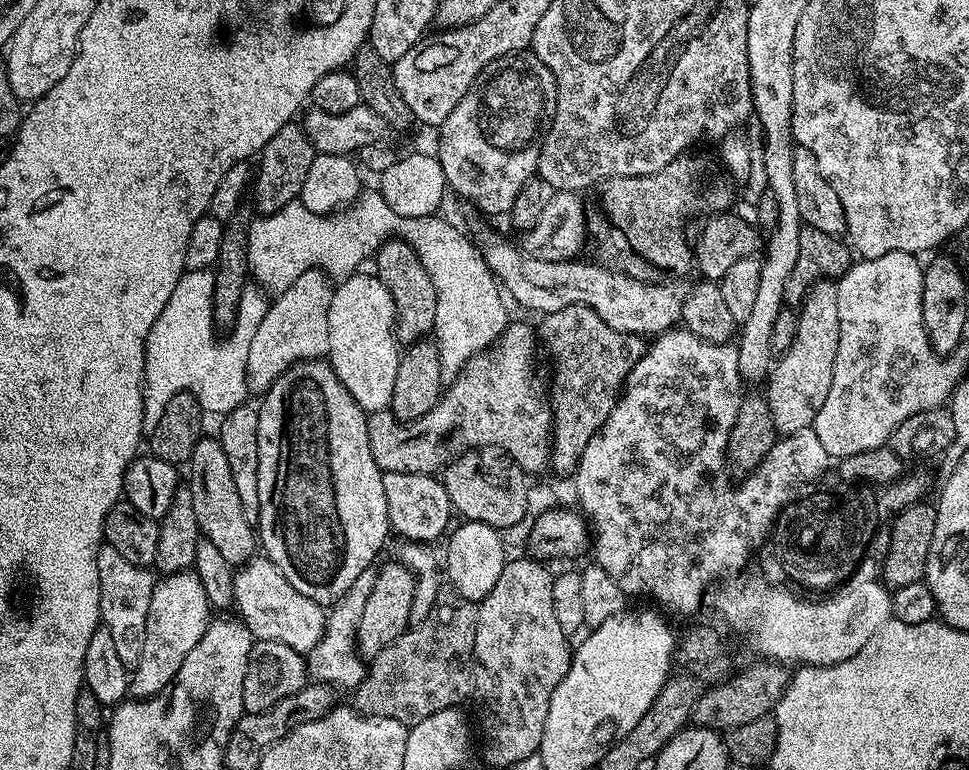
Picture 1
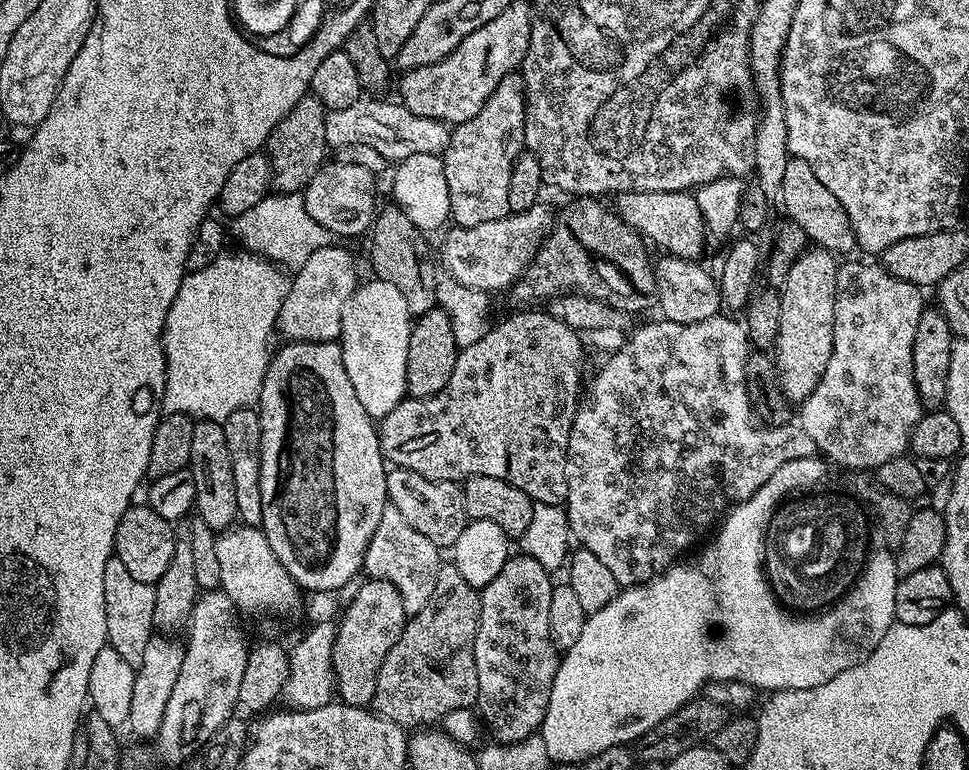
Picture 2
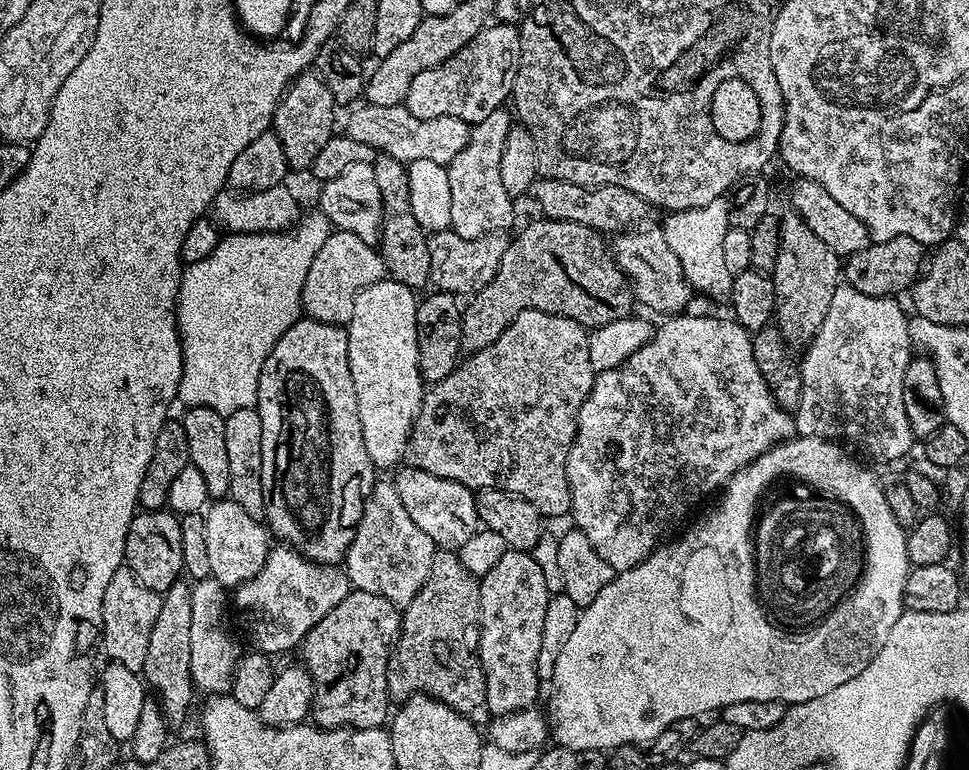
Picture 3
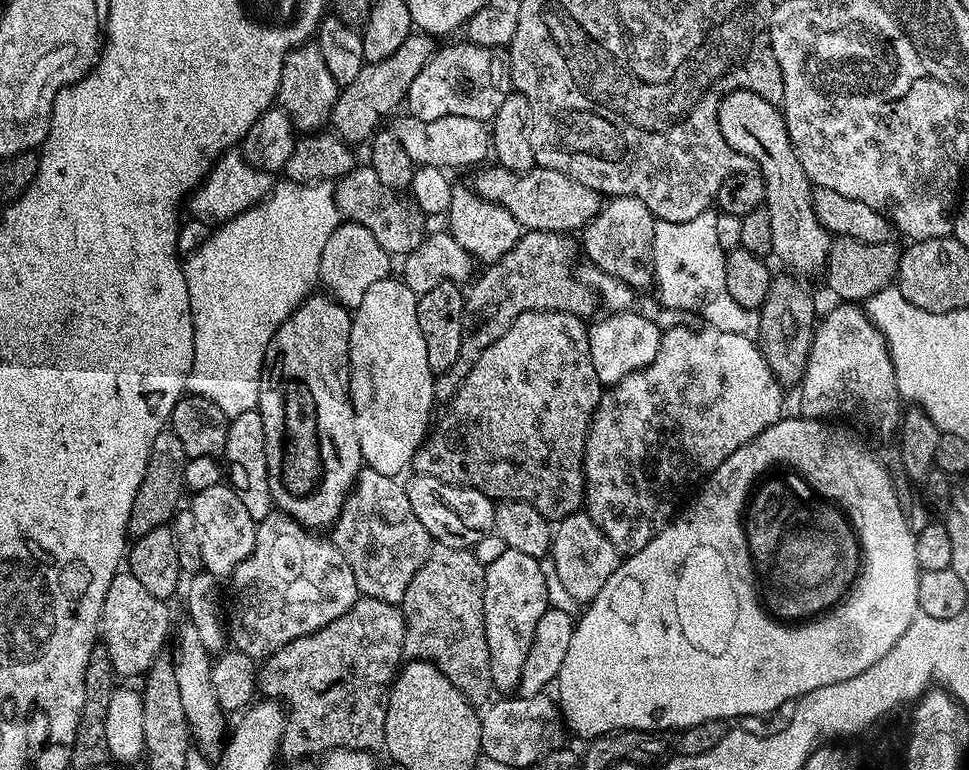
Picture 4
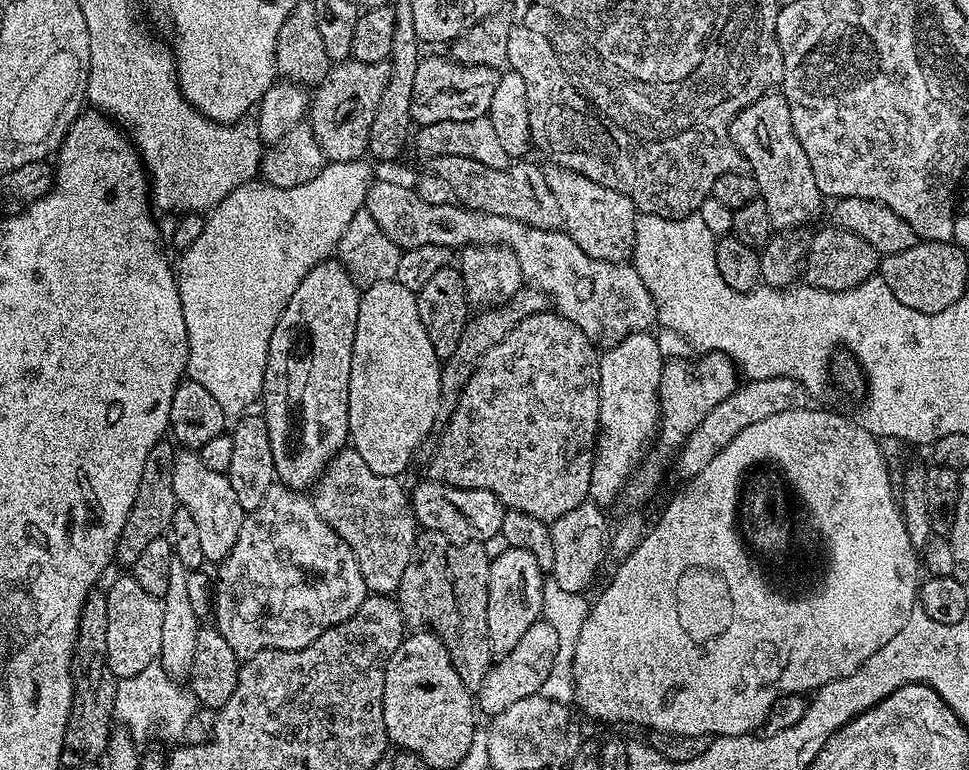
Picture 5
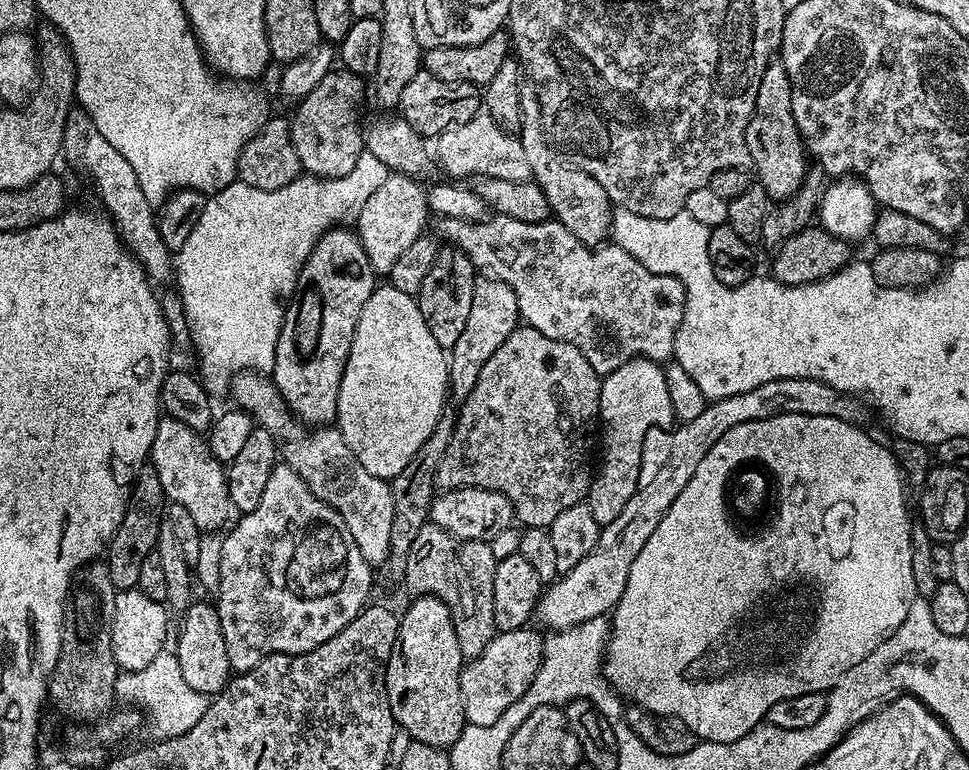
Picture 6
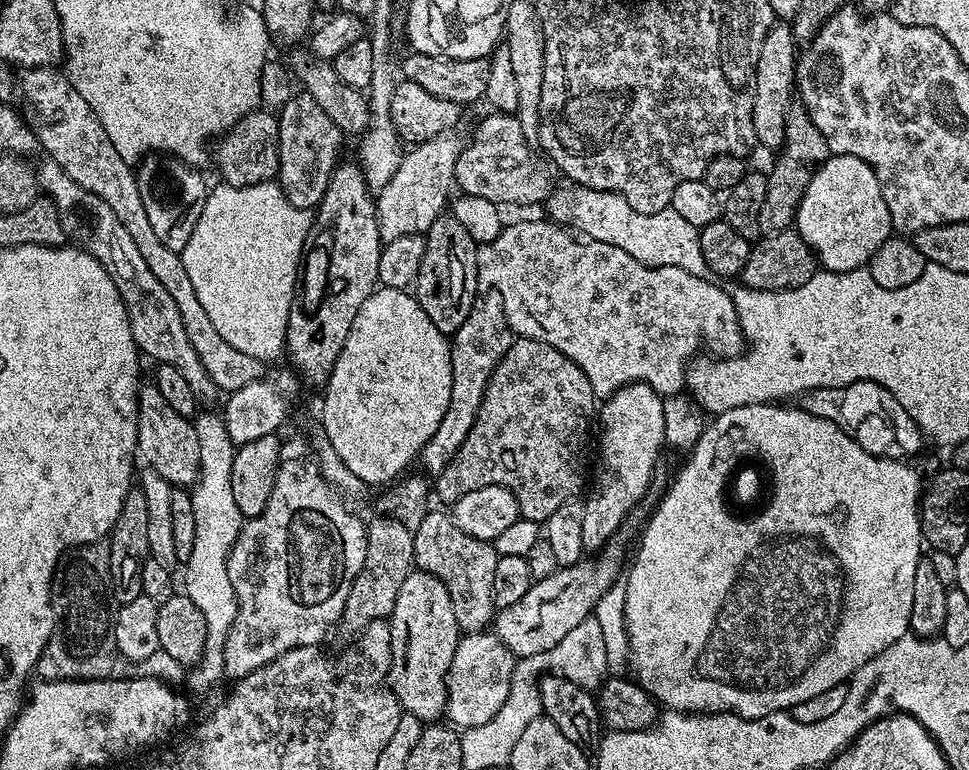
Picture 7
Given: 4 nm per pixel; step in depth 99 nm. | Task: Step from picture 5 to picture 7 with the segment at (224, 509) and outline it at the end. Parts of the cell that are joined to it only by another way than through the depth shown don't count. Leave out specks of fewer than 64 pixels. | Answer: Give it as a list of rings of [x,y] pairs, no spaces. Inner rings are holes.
[[[148,382],[148,384],[141,383],[139,385],[140,396],[138,398],[138,406],[140,407],[136,412],[136,425],[138,426],[138,438],[136,439],[136,452],[145,461],[143,462],[147,467],[153,468],[159,476],[166,478],[166,482],[170,485],[175,486],[177,489],[184,490],[189,486],[196,484],[199,478],[199,450],[198,450],[198,434],[195,433],[195,426],[193,421],[189,417],[178,414],[178,410],[174,410],[174,406],[170,406],[166,402],[166,398],[162,398],[162,394],[158,390],[158,386],[154,382]]]

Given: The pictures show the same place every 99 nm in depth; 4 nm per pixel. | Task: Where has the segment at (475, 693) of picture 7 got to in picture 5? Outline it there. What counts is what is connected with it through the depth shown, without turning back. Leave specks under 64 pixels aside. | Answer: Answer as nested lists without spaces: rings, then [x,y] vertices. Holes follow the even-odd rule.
[[[539,619],[522,634],[518,646],[510,650],[510,654],[499,657],[492,669],[486,674],[482,686],[478,690],[478,708],[485,717],[491,718],[502,714],[506,706],[514,706],[514,702],[522,702],[522,698],[539,693],[542,682],[550,675],[550,666],[554,666],[554,658],[558,658],[558,630],[550,626],[546,619]]]

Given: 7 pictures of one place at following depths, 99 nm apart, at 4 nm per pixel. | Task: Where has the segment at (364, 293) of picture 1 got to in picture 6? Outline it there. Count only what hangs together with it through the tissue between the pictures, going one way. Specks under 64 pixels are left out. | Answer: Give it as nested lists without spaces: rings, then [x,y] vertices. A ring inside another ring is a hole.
[[[391,286],[375,288],[370,298],[366,298],[362,314],[358,314],[358,330],[354,330],[354,342],[342,374],[334,421],[342,438],[346,438],[346,446],[354,450],[358,462],[362,462],[370,474],[390,482],[406,470],[406,462],[410,462],[410,458],[418,454],[418,446],[430,438],[434,426],[438,426],[444,405],[450,400],[449,367],[446,350],[438,346],[434,334],[430,334],[430,326],[426,326],[426,318],[422,318],[417,297],[402,294],[402,290]]]

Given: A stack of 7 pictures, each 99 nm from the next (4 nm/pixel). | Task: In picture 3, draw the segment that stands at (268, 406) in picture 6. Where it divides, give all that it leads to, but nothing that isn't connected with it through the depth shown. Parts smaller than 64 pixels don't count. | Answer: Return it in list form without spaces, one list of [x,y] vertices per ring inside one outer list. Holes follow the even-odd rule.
[[[377,482],[364,500],[364,513],[358,522],[348,552],[344,555],[342,568],[348,577],[349,585],[355,591],[378,594],[394,605],[403,606],[411,602],[414,594],[418,594],[418,590],[422,590],[430,574],[430,562],[434,562],[436,551],[438,545],[432,541],[430,534],[418,530],[418,525],[410,519],[410,514],[406,514],[406,506],[402,506],[402,498],[398,498],[395,483]]]

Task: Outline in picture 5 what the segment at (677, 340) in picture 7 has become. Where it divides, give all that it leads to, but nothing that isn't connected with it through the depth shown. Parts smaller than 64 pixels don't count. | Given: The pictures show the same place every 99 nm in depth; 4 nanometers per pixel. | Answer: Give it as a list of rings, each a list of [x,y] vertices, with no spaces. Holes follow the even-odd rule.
[[[377,179],[371,186],[368,187],[368,193],[364,199],[364,208],[370,214],[370,218],[374,218],[374,222],[378,222],[378,228],[382,230],[382,234],[386,234],[386,238],[390,238],[390,242],[394,242],[402,250],[410,248],[417,248],[418,246],[442,246],[449,250],[463,250],[469,244],[503,244],[504,247],[509,248],[514,254],[514,258],[518,260],[518,266],[522,270],[525,281],[538,292],[543,292],[548,297],[549,301],[554,305],[555,311],[559,312],[561,316],[565,316],[570,322],[574,322],[574,326],[578,326],[578,330],[582,330],[582,334],[586,334],[586,338],[590,338],[590,342],[599,346],[601,349],[607,350],[612,348],[618,342],[622,342],[622,338],[626,338],[632,332],[647,332],[656,324],[656,307],[652,301],[650,290],[646,290],[646,286],[642,282],[642,278],[637,274],[635,267],[631,263],[616,263],[614,261],[596,261],[590,258],[585,251],[580,250],[578,246],[568,237],[563,230],[551,232],[550,230],[538,230],[526,226],[522,222],[514,222],[510,218],[498,218],[498,214],[486,214],[485,212],[475,212],[469,208],[462,208],[455,202],[447,204],[431,204],[430,202],[422,202],[422,198],[411,187],[408,188],[404,184],[395,184],[392,180]]]

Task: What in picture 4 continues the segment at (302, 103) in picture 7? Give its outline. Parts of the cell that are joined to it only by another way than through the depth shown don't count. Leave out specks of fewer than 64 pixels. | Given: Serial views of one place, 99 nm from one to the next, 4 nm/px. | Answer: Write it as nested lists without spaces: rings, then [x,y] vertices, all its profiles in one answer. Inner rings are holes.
[[[413,34],[390,54],[390,58],[382,58],[373,64],[365,63],[364,69],[354,78],[354,82],[343,85],[340,96],[334,102],[330,117],[331,127],[340,139],[353,146],[367,141],[381,127],[380,119],[391,108],[396,108],[405,103],[410,82],[418,78],[418,70],[426,66],[426,62],[434,51],[433,37],[427,34]]]

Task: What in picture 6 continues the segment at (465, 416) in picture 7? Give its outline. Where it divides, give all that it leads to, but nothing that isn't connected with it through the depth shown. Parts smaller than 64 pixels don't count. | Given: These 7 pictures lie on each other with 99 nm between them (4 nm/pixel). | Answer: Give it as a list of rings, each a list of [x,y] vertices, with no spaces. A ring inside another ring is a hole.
[[[495,278],[477,279],[474,286],[474,299],[470,302],[470,314],[466,318],[466,326],[462,329],[458,342],[450,350],[450,367],[448,383],[450,396],[453,401],[462,402],[474,390],[474,382],[478,382],[478,374],[482,366],[486,366],[486,358],[510,338],[510,334],[521,323],[518,310],[518,298],[514,290],[506,282]]]

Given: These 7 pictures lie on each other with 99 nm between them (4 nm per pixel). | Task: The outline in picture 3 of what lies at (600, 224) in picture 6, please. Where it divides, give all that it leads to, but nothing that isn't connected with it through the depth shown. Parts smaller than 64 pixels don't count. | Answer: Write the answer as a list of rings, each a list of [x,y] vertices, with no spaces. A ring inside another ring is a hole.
[[[649,226],[643,228],[635,228],[623,231],[613,237],[610,244],[610,251],[613,255],[613,260],[623,270],[629,284],[632,285],[635,301],[661,316],[673,316],[683,313],[687,308],[688,298],[692,295],[692,287],[684,277],[682,264],[678,260],[678,256],[674,254],[674,250],[670,249],[670,244],[666,240],[666,236],[661,227]]]

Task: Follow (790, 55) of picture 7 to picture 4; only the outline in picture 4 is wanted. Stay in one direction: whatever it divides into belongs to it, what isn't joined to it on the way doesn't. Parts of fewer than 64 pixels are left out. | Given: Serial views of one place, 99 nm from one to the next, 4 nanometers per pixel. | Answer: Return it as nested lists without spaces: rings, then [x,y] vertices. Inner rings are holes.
[[[740,88],[725,96],[718,106],[718,130],[722,130],[722,138],[738,154],[746,154],[755,162],[761,178],[764,180],[764,204],[770,214],[770,231],[774,234],[772,243],[772,256],[780,259],[785,264],[785,269],[791,270],[797,277],[809,278],[816,271],[818,273],[825,267],[828,250],[831,248],[833,237],[824,229],[822,222],[814,214],[812,205],[813,183],[809,180],[806,170],[802,170],[802,162],[798,162],[798,154],[794,154],[794,146],[790,142],[788,127],[784,121],[784,113],[777,105],[771,104],[753,92]]]

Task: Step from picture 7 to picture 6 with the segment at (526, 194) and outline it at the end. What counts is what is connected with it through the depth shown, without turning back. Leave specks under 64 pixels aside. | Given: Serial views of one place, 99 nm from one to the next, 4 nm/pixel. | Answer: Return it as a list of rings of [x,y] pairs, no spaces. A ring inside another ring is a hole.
[[[483,110],[471,116],[466,122],[455,124],[453,128],[448,128],[435,137],[434,156],[439,167],[443,171],[445,168],[452,178],[489,176],[505,179],[506,182],[522,182],[532,175],[530,166],[526,163],[526,153],[522,151],[519,135],[503,132],[498,122],[494,122],[494,118],[490,118]]]

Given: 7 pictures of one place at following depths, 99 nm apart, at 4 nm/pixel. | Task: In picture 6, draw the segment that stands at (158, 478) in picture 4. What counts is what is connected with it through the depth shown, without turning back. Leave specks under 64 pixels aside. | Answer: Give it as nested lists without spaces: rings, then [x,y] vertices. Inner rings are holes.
[[[150,466],[141,468],[136,475],[136,483],[132,486],[132,496],[128,500],[126,514],[106,549],[108,573],[116,589],[136,587],[138,574],[142,571],[142,558],[156,550],[162,517],[166,512],[165,504],[166,497],[162,482],[158,482],[158,474]]]

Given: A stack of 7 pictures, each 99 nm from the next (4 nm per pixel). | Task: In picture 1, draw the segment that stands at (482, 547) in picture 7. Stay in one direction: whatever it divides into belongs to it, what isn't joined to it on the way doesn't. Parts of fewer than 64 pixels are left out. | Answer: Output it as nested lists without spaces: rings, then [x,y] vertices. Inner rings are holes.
[[[441,590],[436,599],[436,604],[430,610],[430,614],[426,614],[426,618],[422,622],[413,624],[403,632],[394,642],[390,642],[390,646],[386,646],[382,650],[378,650],[378,654],[371,657],[370,663],[367,665],[365,680],[358,685],[351,693],[351,707],[355,711],[361,712],[363,716],[377,716],[378,718],[394,718],[398,722],[409,726],[422,722],[422,718],[430,718],[430,714],[438,714],[438,710],[446,710],[447,708],[460,708],[463,700],[466,701],[472,695],[474,687],[474,638],[476,637],[476,623],[478,622],[478,614],[476,613],[477,605],[473,601],[462,598],[462,594],[451,590]]]

